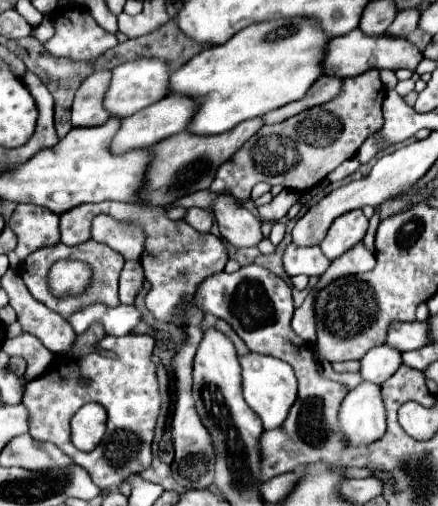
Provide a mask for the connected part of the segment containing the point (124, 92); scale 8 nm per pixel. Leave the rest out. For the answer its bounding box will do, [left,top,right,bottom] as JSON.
[104,59,168,117]

